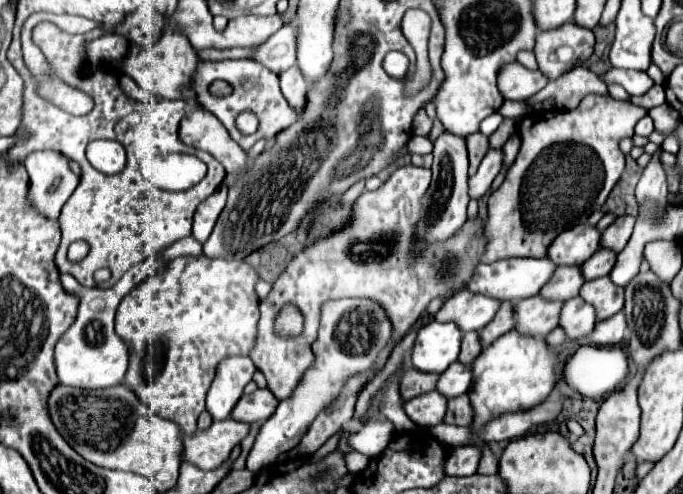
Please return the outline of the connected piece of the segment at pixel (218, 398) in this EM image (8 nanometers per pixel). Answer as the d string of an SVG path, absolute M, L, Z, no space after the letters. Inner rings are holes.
M234 356L220 362L216 368L216 378L206 394L206 408L214 420L224 420L230 416L254 372L256 366L248 356Z

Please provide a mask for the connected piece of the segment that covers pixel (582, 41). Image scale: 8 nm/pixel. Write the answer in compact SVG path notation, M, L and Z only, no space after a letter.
M566 22L556 30L536 34L536 62L538 70L552 82L590 58L594 52L594 34L588 28Z

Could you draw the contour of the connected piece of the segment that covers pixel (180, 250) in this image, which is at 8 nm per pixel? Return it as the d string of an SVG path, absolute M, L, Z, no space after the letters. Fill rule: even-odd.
M186 238L164 250L160 254L160 260L168 262L180 256L199 256L200 254L202 254L202 244L196 242L194 238Z

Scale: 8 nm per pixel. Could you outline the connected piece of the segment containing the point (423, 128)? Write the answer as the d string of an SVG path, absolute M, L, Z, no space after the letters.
M422 108L422 110L414 116L412 130L414 130L414 134L418 134L418 136L428 136L430 128L432 128L432 120L426 116L426 112L424 112L424 108Z

